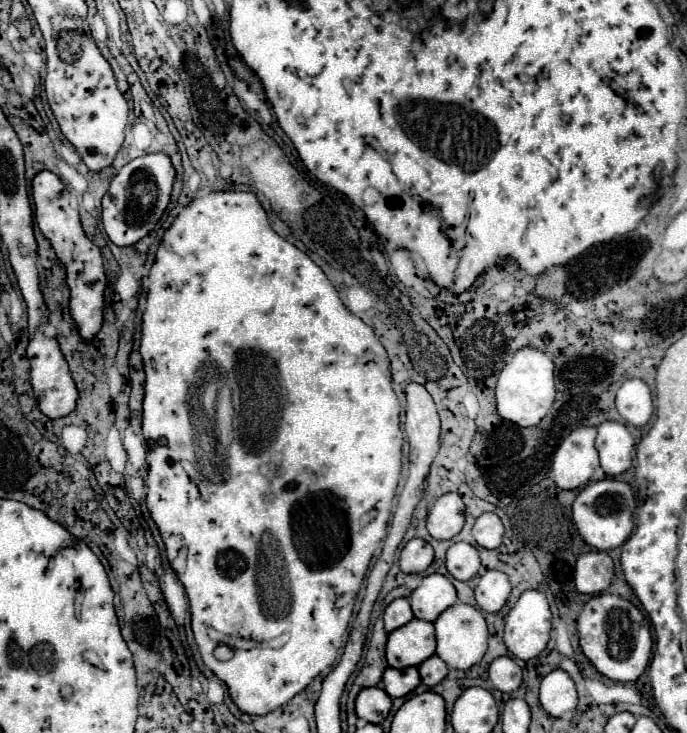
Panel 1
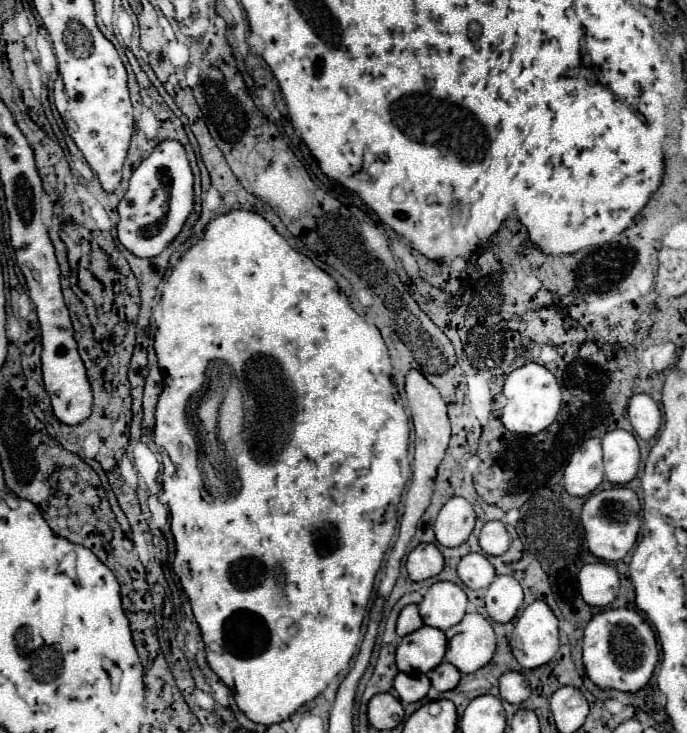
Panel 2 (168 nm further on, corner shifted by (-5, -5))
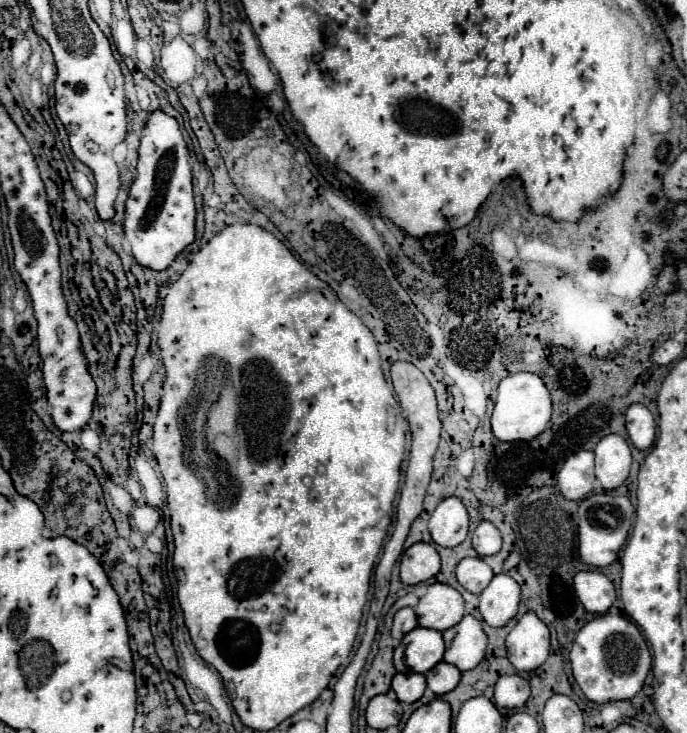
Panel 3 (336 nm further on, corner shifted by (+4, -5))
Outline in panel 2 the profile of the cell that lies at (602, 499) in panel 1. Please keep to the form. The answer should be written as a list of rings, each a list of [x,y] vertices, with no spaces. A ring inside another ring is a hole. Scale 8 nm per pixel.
[[[615,486],[609,490],[601,490],[597,494],[591,494],[581,510],[581,522],[585,528],[585,538],[587,538],[589,550],[597,558],[607,560],[607,562],[621,560],[637,542],[637,532],[641,526],[641,518],[637,518],[639,512],[641,512],[639,498],[629,488]]]

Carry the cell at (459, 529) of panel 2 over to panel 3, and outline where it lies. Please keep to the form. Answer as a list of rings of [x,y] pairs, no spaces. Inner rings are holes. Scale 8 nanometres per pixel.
[[[454,496],[444,498],[444,502],[440,502],[432,512],[428,530],[432,534],[432,540],[440,546],[452,548],[462,544],[464,538],[468,536],[466,506]]]

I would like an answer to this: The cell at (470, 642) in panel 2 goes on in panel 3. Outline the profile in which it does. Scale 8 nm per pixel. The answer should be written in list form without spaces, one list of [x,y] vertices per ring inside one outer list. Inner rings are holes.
[[[466,614],[456,626],[448,628],[444,632],[444,638],[446,638],[444,662],[456,666],[458,670],[462,672],[472,670],[484,658],[486,634],[482,630],[482,624],[472,614]],[[452,632],[456,632],[456,636],[448,640],[448,634]]]

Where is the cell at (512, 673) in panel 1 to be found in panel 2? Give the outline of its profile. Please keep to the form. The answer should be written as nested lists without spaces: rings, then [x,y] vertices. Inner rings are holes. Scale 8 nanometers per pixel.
[[[509,670],[509,672],[501,674],[501,678],[499,678],[499,694],[503,700],[507,700],[511,704],[521,704],[531,694],[529,682],[525,680],[525,676],[521,672]]]

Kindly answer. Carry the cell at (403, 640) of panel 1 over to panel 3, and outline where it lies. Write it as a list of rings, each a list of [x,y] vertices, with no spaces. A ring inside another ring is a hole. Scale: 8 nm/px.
[[[416,628],[408,632],[394,650],[394,666],[398,672],[426,674],[444,656],[444,638],[438,630]]]

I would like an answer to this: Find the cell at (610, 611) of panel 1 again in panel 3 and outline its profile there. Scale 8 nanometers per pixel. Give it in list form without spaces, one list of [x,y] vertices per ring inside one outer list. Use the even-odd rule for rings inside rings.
[[[602,614],[590,620],[578,634],[570,650],[570,664],[576,684],[584,696],[596,704],[634,698],[650,672],[652,658],[640,630],[618,614]]]

